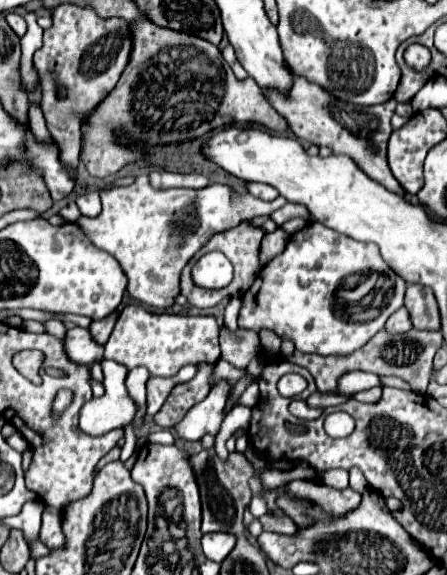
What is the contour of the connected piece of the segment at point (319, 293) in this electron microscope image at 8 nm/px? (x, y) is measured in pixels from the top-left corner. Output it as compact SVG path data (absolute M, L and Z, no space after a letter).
M314 221L308 223L298 233L290 235L286 249L276 255L264 269L258 273L254 285L242 297L242 311L238 317L238 325L244 329L260 331L266 327L278 333L282 339L288 337L294 341L296 349L302 353L318 353L318 355L350 355L362 343L366 343L374 333L378 333L386 319L402 307L406 283L398 275L394 275L394 295L370 323L354 323L352 319L338 319L334 315L334 295L340 287L342 279L352 273L362 271L386 271L386 275L394 275L392 269L384 263L374 243L354 241L346 235L340 235L326 225Z

